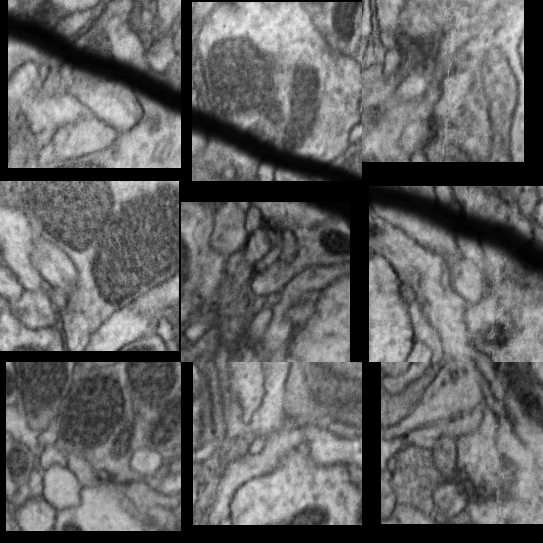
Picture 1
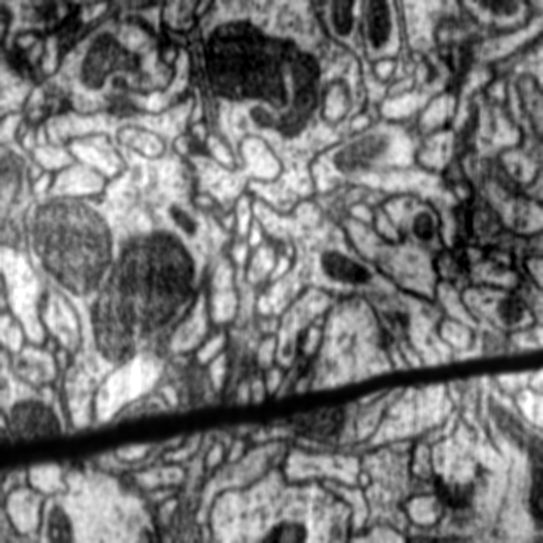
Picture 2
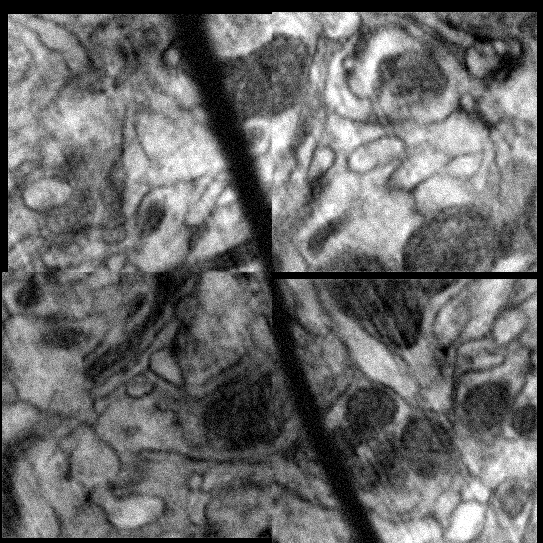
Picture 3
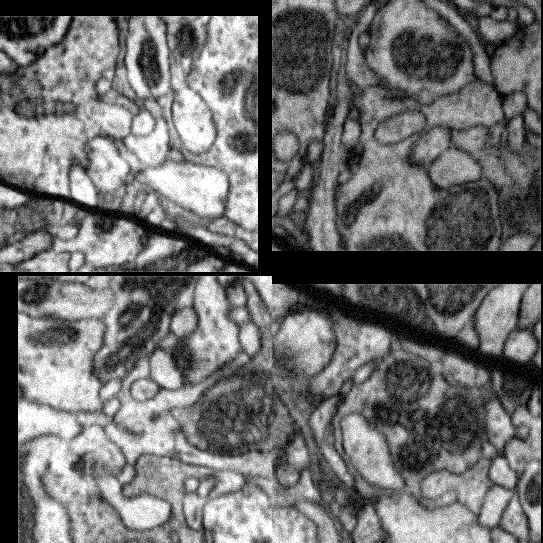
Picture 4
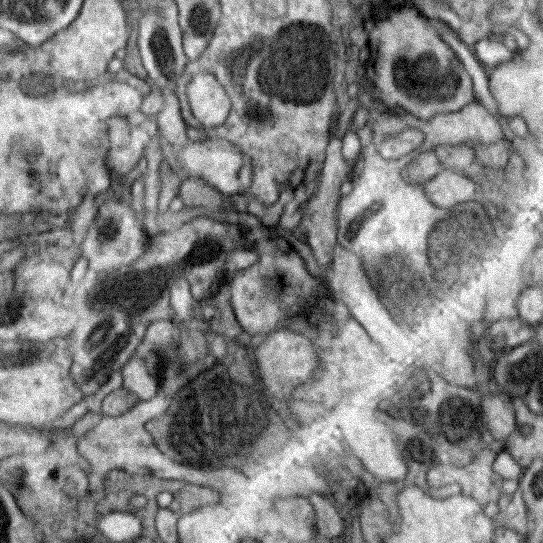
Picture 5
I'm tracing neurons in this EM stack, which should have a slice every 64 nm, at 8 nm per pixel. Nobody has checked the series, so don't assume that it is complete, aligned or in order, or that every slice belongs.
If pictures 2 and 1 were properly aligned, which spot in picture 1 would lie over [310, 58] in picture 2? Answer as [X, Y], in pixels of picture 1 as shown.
[309, 69]

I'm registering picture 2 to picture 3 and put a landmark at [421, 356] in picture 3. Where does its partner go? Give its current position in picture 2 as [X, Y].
[95, 369]

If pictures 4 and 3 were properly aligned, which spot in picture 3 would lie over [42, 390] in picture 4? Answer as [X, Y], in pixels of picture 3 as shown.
[30, 393]

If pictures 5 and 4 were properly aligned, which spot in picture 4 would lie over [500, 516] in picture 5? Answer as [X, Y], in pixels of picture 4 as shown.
[496, 524]

